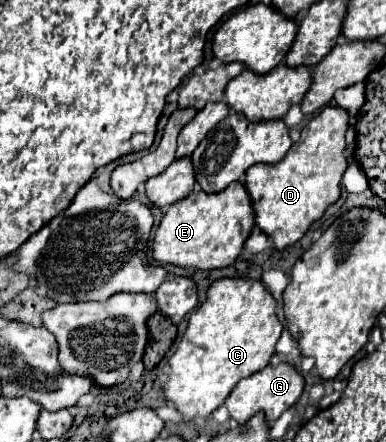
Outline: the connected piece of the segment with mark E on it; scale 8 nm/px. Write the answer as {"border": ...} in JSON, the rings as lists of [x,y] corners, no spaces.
{"border":[[[234,182],[222,192],[192,192],[184,200],[174,202],[164,214],[154,236],[152,254],[158,262],[176,264],[182,268],[224,268],[238,258],[252,228],[254,210],[250,208],[250,194],[242,182]]]}

